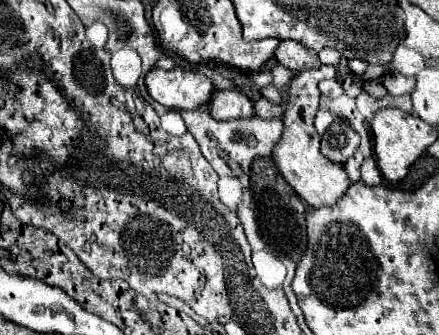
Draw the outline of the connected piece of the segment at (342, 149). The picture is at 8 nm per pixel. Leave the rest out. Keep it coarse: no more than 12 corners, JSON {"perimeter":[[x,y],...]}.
{"perimeter":[[333,121],[321,139],[321,153],[345,163],[359,147],[359,135]]}

